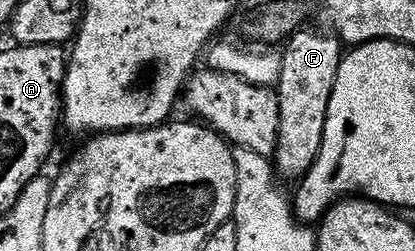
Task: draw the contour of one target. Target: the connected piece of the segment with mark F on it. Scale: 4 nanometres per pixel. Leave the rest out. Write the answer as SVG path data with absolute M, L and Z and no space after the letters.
M297 29L287 39L283 47L285 50L280 54L280 80L274 86L280 113L280 141L276 143L274 169L281 179L303 178L318 156L326 124L326 104L330 104L334 76L338 76L338 64L342 57L339 38L323 29L304 29Z

